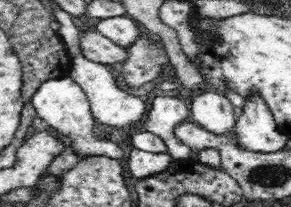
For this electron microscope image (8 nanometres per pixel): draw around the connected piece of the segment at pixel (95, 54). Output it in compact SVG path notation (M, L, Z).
M88 25L88 29L80 35L80 47L86 61L116 67L122 65L128 59L128 51L116 43L112 43L108 37L102 37L96 29Z

